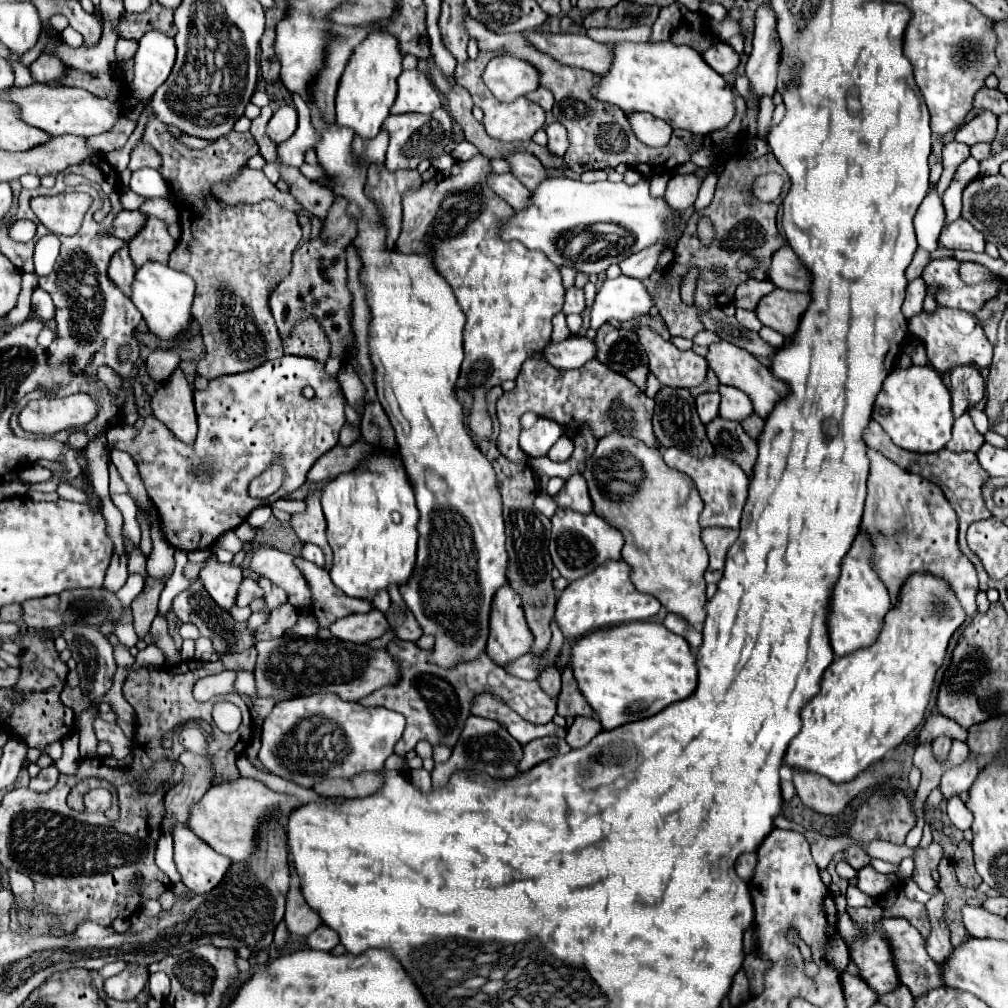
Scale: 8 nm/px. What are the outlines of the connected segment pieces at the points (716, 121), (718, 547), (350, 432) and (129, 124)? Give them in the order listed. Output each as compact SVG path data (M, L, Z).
M670 41L662 43L614 43L612 63L606 75L592 87L594 99L620 107L624 113L648 111L658 119L664 119L674 129L686 129L690 133L708 135L712 131L724 129L734 117L734 97L732 89L726 89L726 81L712 67L706 65L702 55L688 45L674 45Z
M706 527L702 529L702 541L706 545L706 551L710 555L710 565L706 569L706 583L718 583L724 569L724 557L728 547L738 539L738 531L730 531L724 527Z
M344 425L342 431L340 431L340 445L346 447L346 445L352 445L354 441L360 439L360 431L358 429L352 429L350 425Z
M122 117L110 131L106 131L106 133L102 133L102 135L96 135L96 137L88 137L88 139L86 139L86 145L88 145L94 153L104 155L104 153L108 153L108 151L112 151L112 149L124 147L124 143L126 143L126 139L130 137L130 133L134 131L134 127L136 127L134 121Z

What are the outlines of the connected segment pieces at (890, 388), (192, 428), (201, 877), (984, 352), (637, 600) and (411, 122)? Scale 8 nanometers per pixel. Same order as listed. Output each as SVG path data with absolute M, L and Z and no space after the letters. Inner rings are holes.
M932 367L894 369L876 397L872 419L882 425L886 435L902 449L914 453L936 453L950 441L950 431L954 425L950 409L950 393L942 383L940 375Z
M180 369L174 371L170 383L158 387L152 397L154 417L160 419L182 443L192 445L198 433L192 389Z
M182 823L172 825L172 837L174 837L174 861L182 877L182 883L188 889L200 893L214 889L232 861L218 855L210 845L206 845Z
M938 307L934 309L934 313L922 311L908 321L908 331L924 343L928 359L938 373L948 373L960 365L976 365L976 367L990 365L992 345L988 343L978 319L966 311L948 307Z
M618 559L618 561L606 561L604 565L594 569L590 575L572 581L562 591L556 603L556 613L554 613L554 619L558 627L562 629L564 637L578 639L592 629L652 619L660 611L660 603L652 595L638 593L630 581L630 575L632 575L632 567L626 561Z
M436 109L430 115L420 113L404 113L404 115L390 115L384 125L384 131L390 135L390 145L386 153L386 169L400 171L400 169L416 169L420 161L438 159L452 137L452 117L444 109Z

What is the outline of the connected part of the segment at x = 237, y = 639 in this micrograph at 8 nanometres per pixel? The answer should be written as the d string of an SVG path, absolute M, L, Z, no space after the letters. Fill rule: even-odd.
M192 581L192 585L174 599L172 609L182 623L194 623L200 629L200 635L212 641L214 651L218 655L232 655L238 651L246 651L256 643L256 635L254 635L256 631L250 629L248 623L236 623L228 611L222 611L222 607L218 607L214 599L210 599L208 591L202 587L200 581Z

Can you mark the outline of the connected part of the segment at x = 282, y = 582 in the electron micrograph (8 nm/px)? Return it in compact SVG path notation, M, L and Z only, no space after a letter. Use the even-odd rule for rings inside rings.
M258 547L252 553L250 571L258 577L270 579L276 587L282 587L288 595L290 605L304 609L310 607L310 589L302 573L292 563L292 555L272 549L272 547Z

